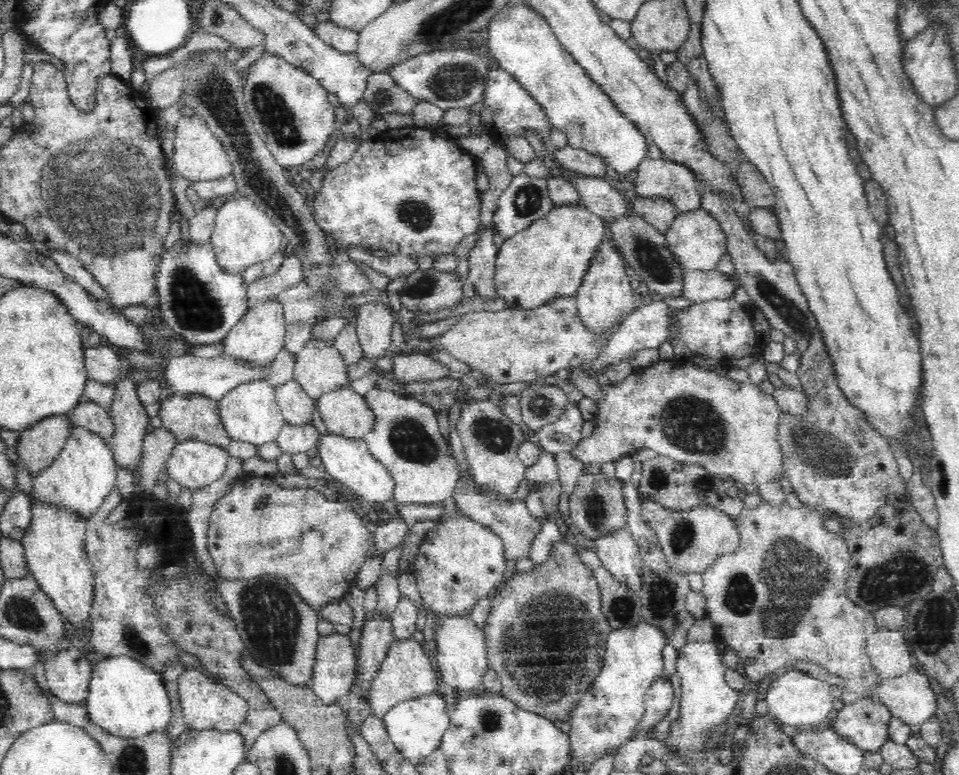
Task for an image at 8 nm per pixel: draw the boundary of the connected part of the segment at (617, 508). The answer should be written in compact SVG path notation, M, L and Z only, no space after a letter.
M582 474L576 483L576 490L569 496L570 517L586 538L596 540L600 535L607 535L618 528L627 526L628 509L623 482L617 477L606 478L598 475Z

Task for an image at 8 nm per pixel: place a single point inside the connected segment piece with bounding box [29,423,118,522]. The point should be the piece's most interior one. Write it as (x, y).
(84, 474)

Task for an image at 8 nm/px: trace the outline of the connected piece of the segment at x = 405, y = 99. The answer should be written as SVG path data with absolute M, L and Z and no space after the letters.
M389 72L370 74L362 99L370 106L376 117L393 112L406 116L412 114L412 109L417 104L412 94L404 91Z

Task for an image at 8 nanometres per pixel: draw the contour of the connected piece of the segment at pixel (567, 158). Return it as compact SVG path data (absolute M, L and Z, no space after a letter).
M569 144L564 148L550 152L550 158L567 170L583 173L588 176L606 176L608 165L598 153L592 154L582 148L574 148Z

